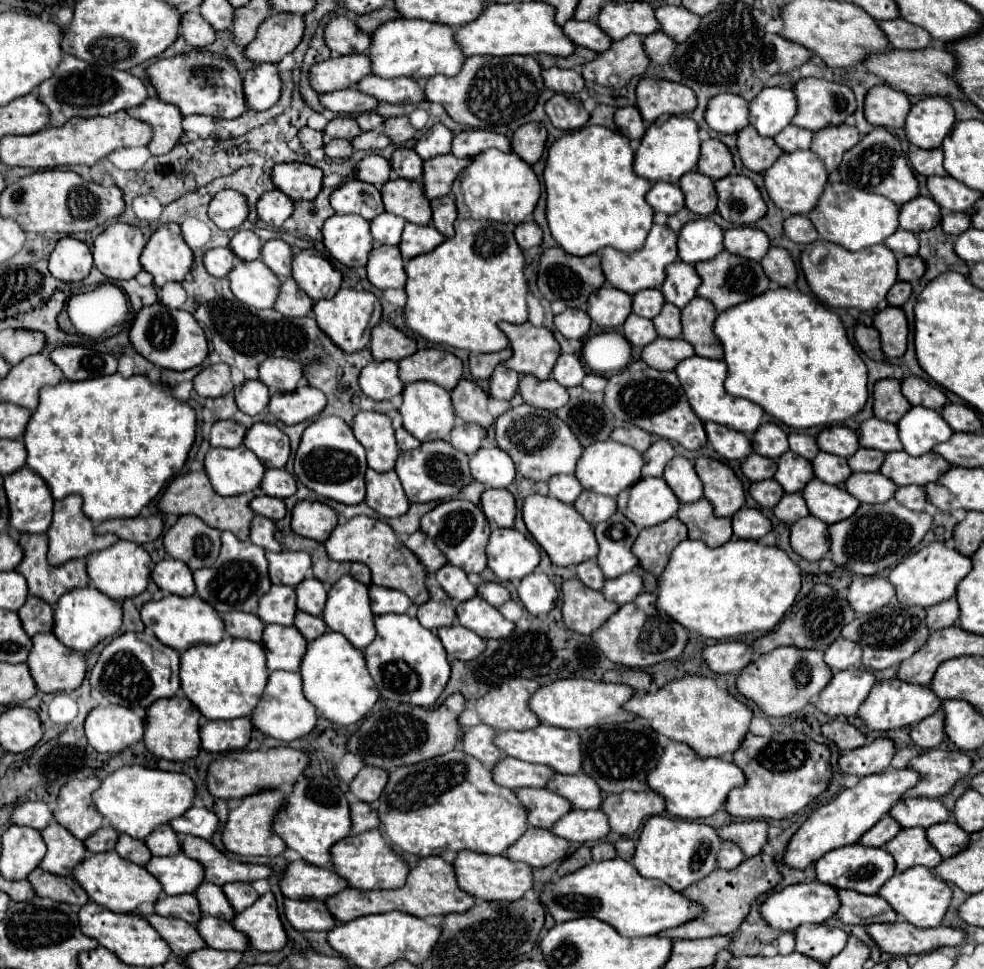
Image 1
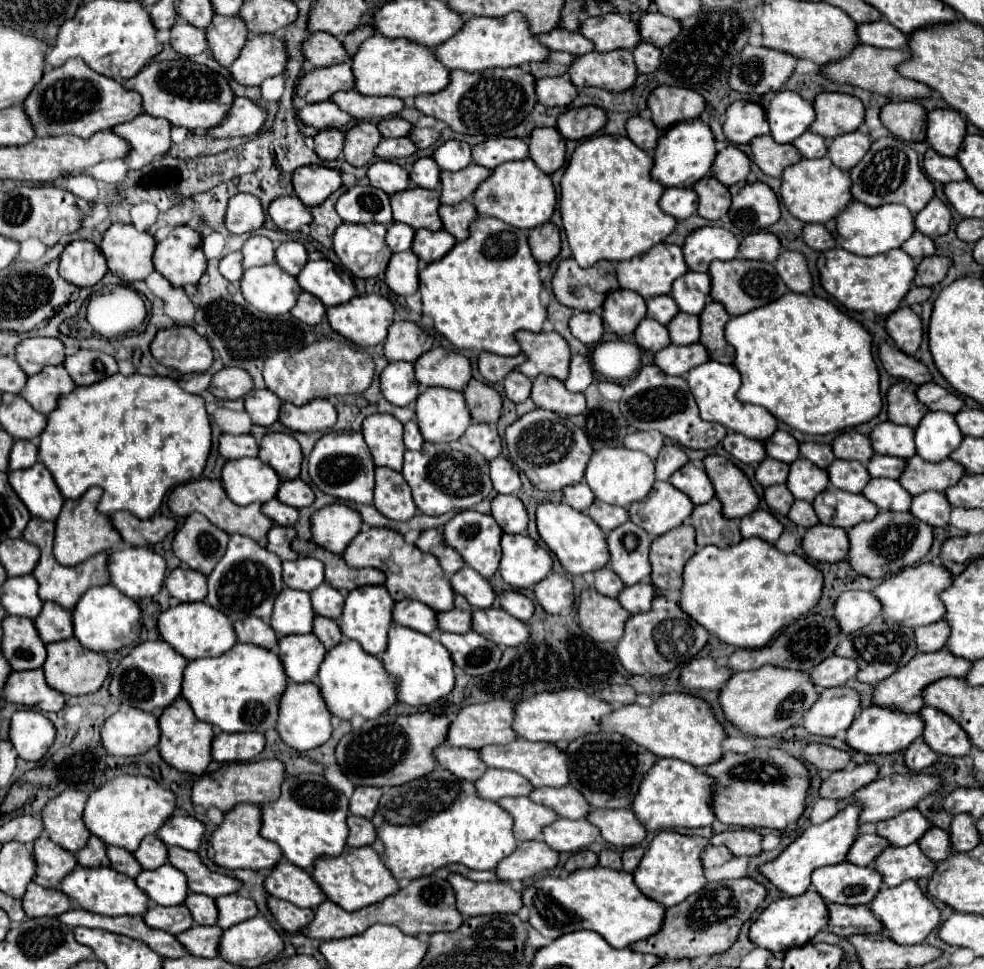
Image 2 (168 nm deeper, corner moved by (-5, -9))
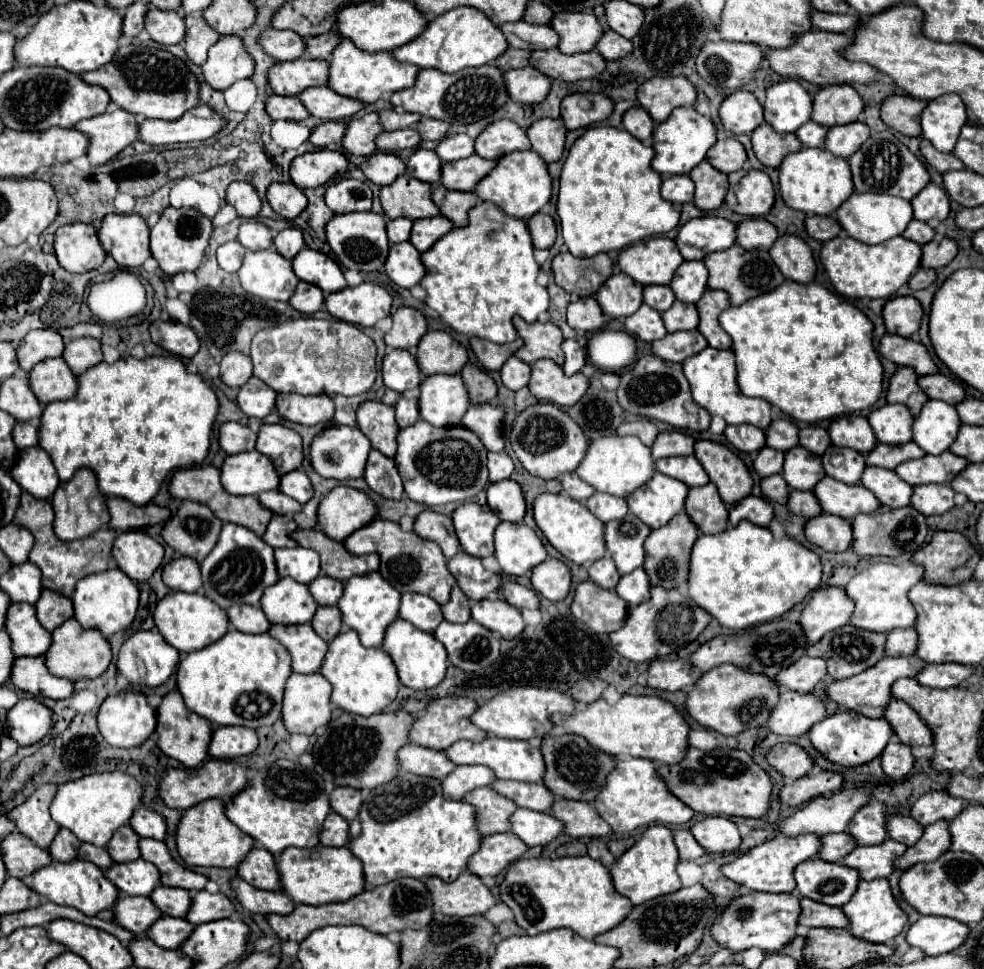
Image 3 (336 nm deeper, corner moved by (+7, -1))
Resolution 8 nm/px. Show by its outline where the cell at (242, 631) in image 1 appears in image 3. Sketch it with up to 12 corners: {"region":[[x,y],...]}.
{"region":[[237,604],[229,622],[245,634],[265,634],[269,620],[261,608]]}

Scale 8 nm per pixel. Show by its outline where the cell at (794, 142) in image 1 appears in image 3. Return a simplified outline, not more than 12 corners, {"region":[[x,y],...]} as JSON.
{"region":[[803,124],[795,134],[805,148],[823,146],[827,128]]}

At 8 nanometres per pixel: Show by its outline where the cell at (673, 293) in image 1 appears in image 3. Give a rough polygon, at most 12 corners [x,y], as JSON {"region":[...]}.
{"region":[[683,262],[671,284],[679,302],[695,304],[707,288],[703,262]]}

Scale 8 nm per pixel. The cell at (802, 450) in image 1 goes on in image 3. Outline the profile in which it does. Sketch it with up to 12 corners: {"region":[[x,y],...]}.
{"region":[[807,426],[799,446],[821,456],[831,440],[825,428]]}

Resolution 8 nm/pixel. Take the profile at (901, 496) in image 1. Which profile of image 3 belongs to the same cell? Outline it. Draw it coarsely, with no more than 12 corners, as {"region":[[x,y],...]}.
{"region":[[947,484],[915,486],[911,506],[923,516],[953,508]]}

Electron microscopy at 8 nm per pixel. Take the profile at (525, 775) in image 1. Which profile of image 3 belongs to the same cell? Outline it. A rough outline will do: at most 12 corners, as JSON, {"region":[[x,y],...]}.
{"region":[[457,766],[443,780],[447,800],[463,800],[475,788],[491,786],[485,766]]}

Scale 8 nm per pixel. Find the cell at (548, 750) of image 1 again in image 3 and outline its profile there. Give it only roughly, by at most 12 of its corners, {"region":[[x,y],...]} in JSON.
{"region":[[487,738],[445,750],[455,764],[485,764],[497,778],[542,781],[545,760],[527,740]]}

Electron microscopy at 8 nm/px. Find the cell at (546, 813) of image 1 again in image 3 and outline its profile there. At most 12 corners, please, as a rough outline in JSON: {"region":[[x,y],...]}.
{"region":[[477,788],[463,800],[477,808],[483,836],[511,830],[519,808],[493,788]]}

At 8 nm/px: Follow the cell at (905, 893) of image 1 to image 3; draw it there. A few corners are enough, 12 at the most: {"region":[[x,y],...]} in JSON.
{"region":[[887,878],[861,880],[849,930],[889,944],[909,922]]}

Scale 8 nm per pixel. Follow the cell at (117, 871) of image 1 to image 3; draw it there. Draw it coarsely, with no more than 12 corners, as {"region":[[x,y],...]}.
{"region":[[87,860],[37,870],[29,886],[55,904],[95,916],[119,890]]}

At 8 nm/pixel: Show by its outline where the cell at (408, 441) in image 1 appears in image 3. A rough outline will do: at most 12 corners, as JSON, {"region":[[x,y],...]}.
{"region":[[401,398],[395,406],[399,428],[413,426],[417,400]]}

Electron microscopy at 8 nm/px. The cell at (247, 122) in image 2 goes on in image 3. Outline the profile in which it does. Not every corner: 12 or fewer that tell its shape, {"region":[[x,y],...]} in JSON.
{"region":[[211,106],[185,116],[145,120],[139,140],[177,144],[209,140],[227,126]]}

